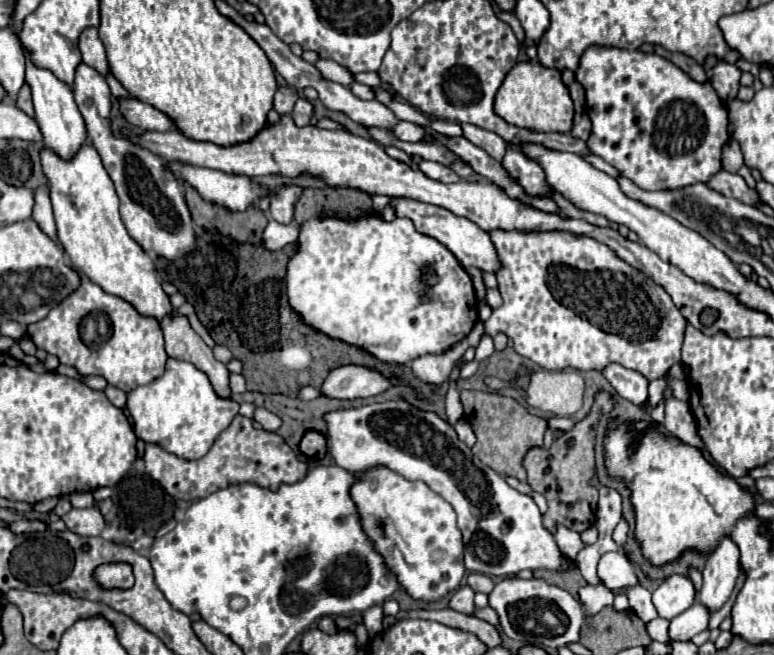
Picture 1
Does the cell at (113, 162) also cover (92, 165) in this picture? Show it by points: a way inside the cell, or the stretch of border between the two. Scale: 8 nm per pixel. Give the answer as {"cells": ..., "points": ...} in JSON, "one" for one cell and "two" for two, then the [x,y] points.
{"cells":"two","points":[[90,143],[93,144],[96,151],[100,154],[104,169],[106,169],[112,183],[114,183],[120,200],[120,217]]}

